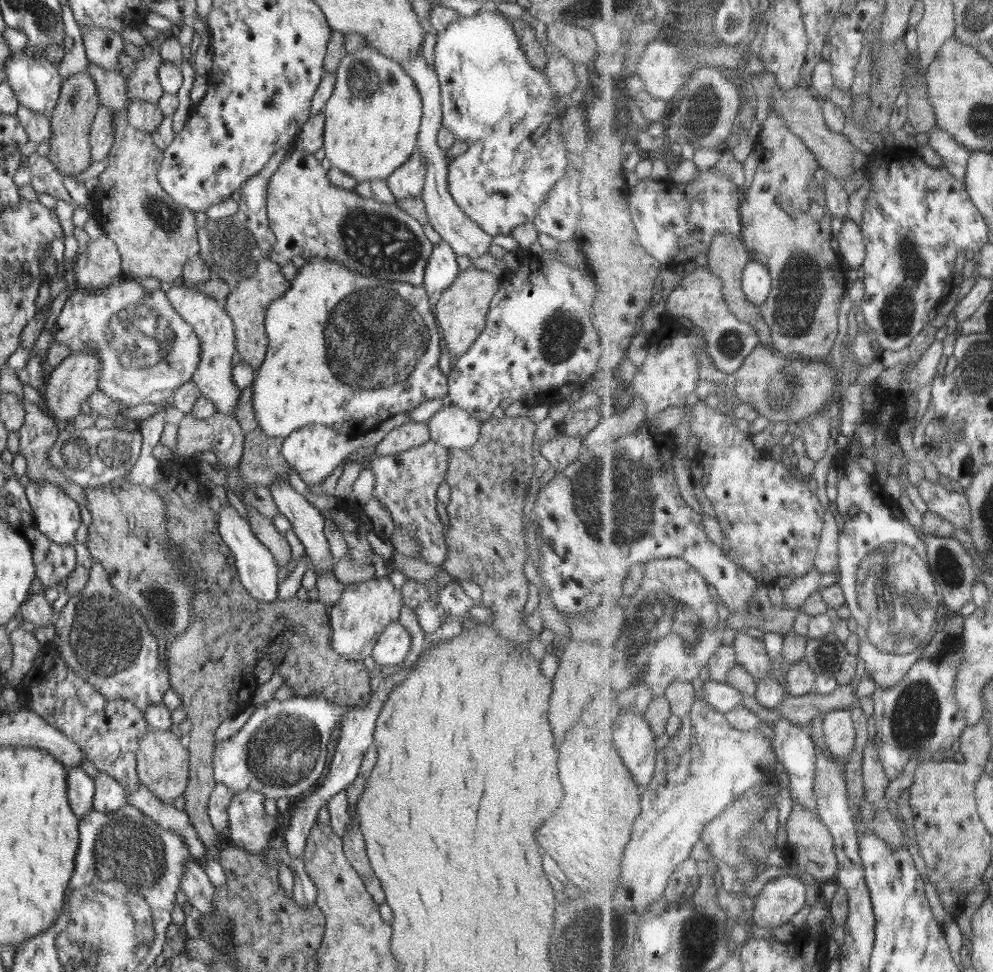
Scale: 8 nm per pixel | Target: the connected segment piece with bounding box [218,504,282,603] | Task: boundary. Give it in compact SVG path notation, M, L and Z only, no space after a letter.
M231 504L222 506L218 514L220 515L218 532L234 555L237 578L241 585L250 593L250 596L259 601L268 603L278 599L279 583L282 576L273 554L251 532L249 520L244 519Z

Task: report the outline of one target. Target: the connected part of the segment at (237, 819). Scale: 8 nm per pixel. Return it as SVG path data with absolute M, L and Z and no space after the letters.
M242 790L232 796L228 807L228 830L236 846L255 854L264 854L272 845L278 819L266 813L264 794Z

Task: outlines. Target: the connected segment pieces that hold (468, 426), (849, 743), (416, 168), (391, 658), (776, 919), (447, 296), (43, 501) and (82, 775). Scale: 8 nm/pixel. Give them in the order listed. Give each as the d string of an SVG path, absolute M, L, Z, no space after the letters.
M451 403L440 408L428 421L430 440L447 450L463 451L478 442L480 422Z
M852 708L838 709L826 714L826 739L832 752L840 756L842 761L847 763L852 758L858 740Z
M415 150L408 161L400 165L386 179L388 188L397 202L412 197L420 197L424 188L424 178L426 178L426 163L420 151Z
M396 621L380 633L371 655L381 666L397 666L408 656L410 648L410 633L400 621Z
M798 876L770 879L753 898L754 912L750 919L758 927L784 926L808 905L808 884Z
M468 268L459 272L454 282L433 302L434 316L440 328L443 349L452 360L462 356L484 330L490 302L499 289L499 281L493 273Z
M30 480L25 487L25 493L32 507L38 531L56 544L74 545L76 531L82 522L78 502L74 501L56 483L46 480Z
M80 766L66 768L66 783L68 783L68 802L72 812L80 819L84 818L93 808L95 784Z

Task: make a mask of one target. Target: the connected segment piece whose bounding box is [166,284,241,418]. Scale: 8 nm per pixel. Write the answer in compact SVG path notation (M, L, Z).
M183 284L172 285L166 296L176 312L192 325L198 338L200 338L200 363L192 375L191 381L199 388L202 397L210 400L215 405L216 411L225 414L226 417L235 417L235 409L239 404L241 390L232 379L232 358L236 354L235 332L232 317L228 316L226 309L214 298L206 295L199 286Z

